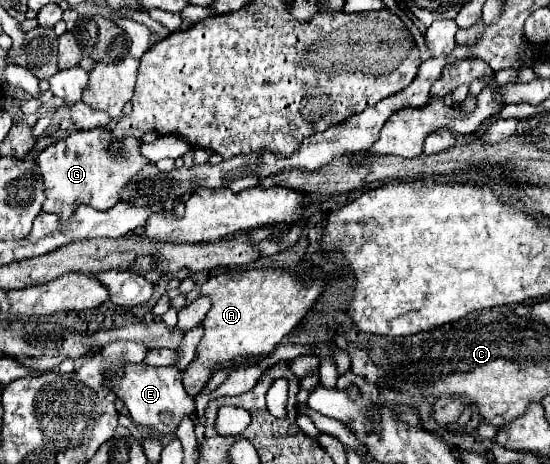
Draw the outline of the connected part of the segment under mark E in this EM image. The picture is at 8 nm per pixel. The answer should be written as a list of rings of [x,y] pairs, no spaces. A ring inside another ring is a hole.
[[[125,363],[121,375],[111,375],[107,371],[105,379],[115,391],[115,395],[127,405],[131,419],[147,427],[151,435],[163,437],[165,433],[173,433],[185,415],[195,411],[193,397],[183,389],[183,373],[177,367],[147,367],[147,363]]]

